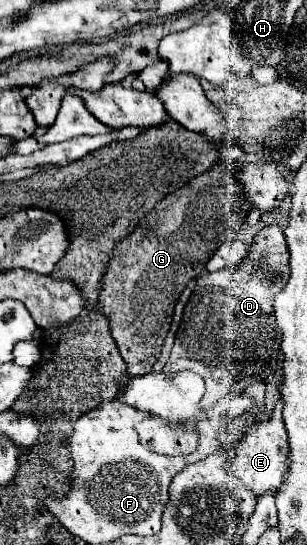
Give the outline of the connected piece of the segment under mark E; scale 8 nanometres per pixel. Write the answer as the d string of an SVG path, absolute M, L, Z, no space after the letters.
M283 401L275 405L273 417L269 421L259 423L259 427L239 443L239 447L235 449L235 457L229 463L229 471L239 481L243 481L255 493L255 497L261 497L265 493L277 495L289 473L289 443L287 443L283 417L281 417L281 407L283 407Z

